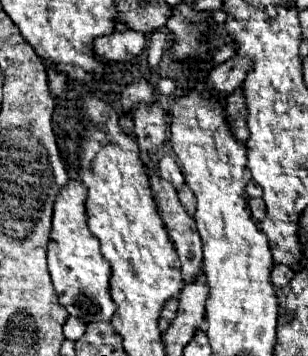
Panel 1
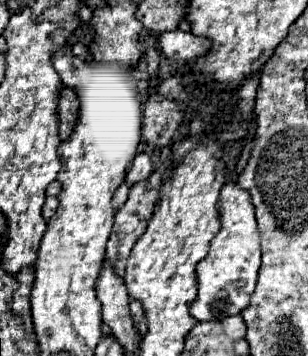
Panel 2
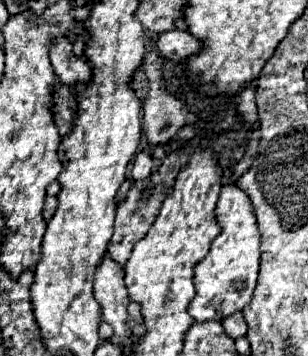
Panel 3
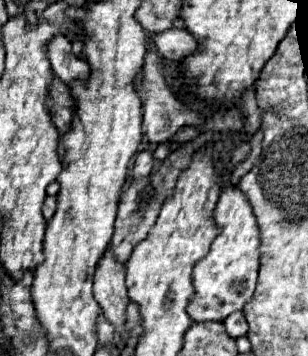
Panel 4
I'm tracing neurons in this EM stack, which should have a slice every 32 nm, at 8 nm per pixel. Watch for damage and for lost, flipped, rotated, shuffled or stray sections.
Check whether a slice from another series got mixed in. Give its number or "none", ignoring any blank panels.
none

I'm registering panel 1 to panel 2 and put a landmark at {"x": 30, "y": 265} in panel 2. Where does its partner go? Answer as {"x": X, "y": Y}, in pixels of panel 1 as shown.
{"x": 277, "y": 265}

